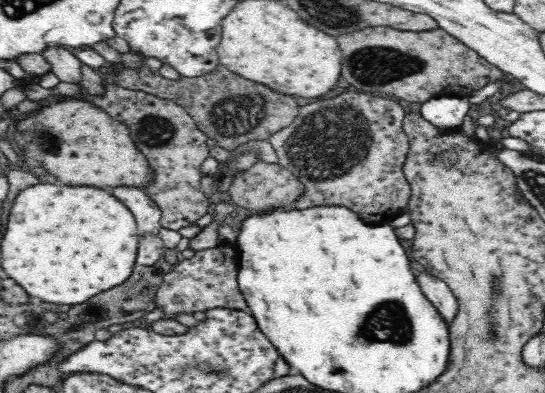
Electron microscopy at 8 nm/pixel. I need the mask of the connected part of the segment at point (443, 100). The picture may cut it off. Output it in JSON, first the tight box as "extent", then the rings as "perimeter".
{"extent":[420,97,470,129],"perimeter":[[[434,97],[420,109],[422,117],[436,129],[456,129],[464,125],[464,117],[470,111],[470,99],[464,97]]]}

